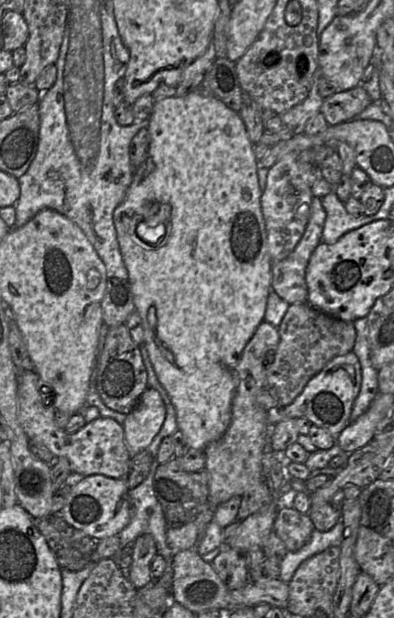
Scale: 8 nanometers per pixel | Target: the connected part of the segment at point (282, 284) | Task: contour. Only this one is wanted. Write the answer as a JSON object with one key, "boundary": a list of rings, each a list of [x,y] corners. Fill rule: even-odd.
{"boundary":[[[313,196],[309,220],[298,244],[286,258],[272,262],[271,290],[290,305],[307,303],[306,267],[313,251],[321,243],[325,219],[321,200]]]}

